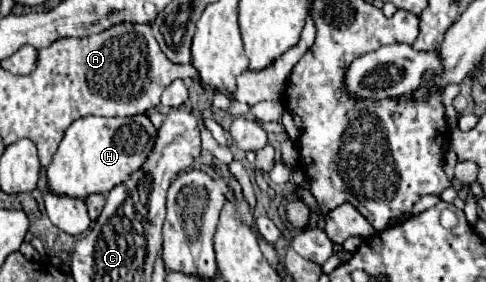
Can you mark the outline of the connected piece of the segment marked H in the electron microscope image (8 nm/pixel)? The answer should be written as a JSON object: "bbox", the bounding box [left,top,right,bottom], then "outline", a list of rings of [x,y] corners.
{"bbox":[47,114,157,198],"outline":[[[145,114],[131,118],[105,118],[105,116],[83,116],[75,120],[53,156],[47,168],[47,186],[55,194],[85,198],[89,194],[107,194],[117,184],[125,182],[137,172],[147,156],[151,154],[157,140],[157,128]]]}

